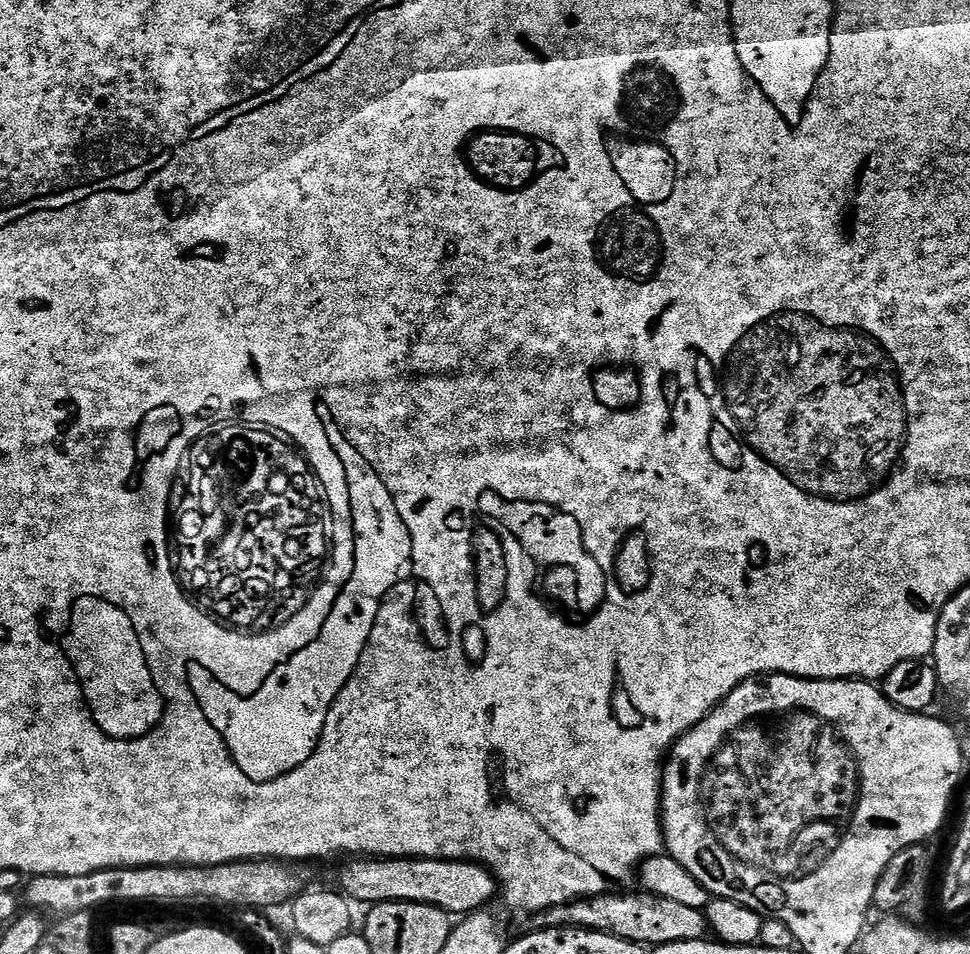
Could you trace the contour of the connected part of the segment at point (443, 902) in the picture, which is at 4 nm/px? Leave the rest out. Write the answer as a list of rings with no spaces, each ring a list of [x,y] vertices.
[[[360,858],[354,864],[348,864],[340,872],[339,891],[349,901],[361,900],[364,906],[385,904],[401,900],[415,904],[429,904],[435,908],[443,908],[449,914],[464,912],[463,914],[476,914],[492,899],[498,896],[498,881],[484,865],[466,860],[425,860],[423,858]]]

